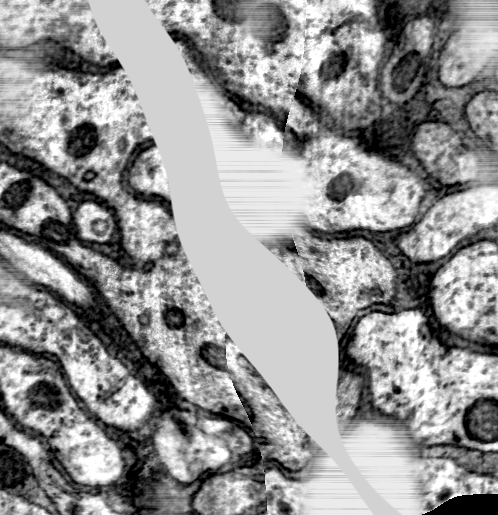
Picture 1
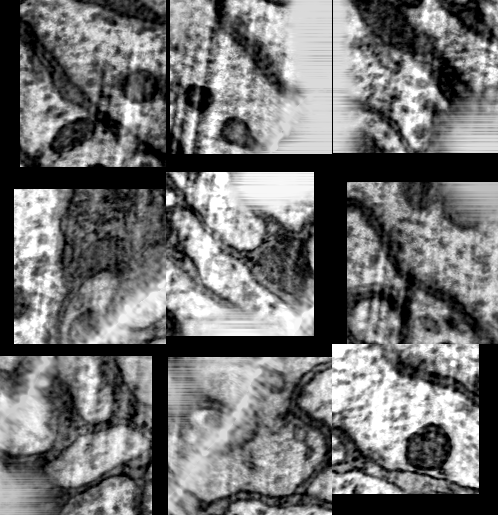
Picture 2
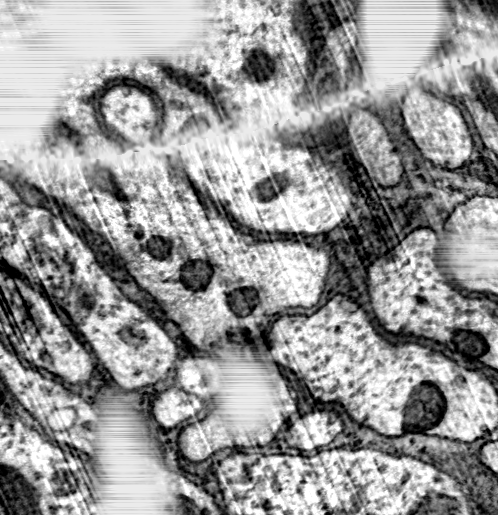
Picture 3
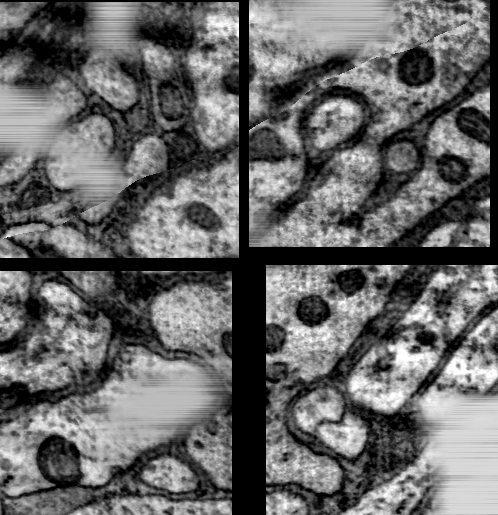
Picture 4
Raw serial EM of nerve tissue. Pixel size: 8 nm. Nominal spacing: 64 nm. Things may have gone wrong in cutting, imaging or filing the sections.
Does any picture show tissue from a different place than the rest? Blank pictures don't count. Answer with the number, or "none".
none

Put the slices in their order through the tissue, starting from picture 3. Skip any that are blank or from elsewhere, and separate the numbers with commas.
3, 4, 2, 1

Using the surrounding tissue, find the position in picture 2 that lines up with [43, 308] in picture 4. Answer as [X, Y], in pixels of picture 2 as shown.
[129, 501]

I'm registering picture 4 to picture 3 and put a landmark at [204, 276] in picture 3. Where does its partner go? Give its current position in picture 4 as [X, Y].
[307, 314]

